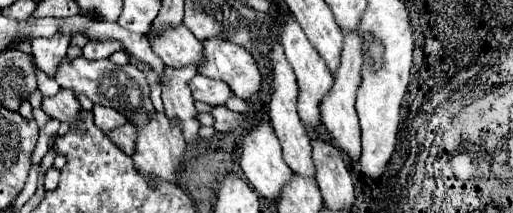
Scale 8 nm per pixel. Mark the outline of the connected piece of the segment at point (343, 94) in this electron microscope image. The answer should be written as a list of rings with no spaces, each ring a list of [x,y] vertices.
[[[356,33],[344,35],[344,47],[340,53],[340,65],[338,65],[334,83],[320,101],[320,115],[322,115],[322,123],[324,123],[324,129],[328,131],[330,141],[342,151],[346,151],[348,157],[354,161],[360,157],[360,125],[358,125],[358,115],[354,111],[354,99],[356,99],[358,83],[360,83],[360,65],[362,65],[360,51],[362,51],[362,43],[358,35]]]

